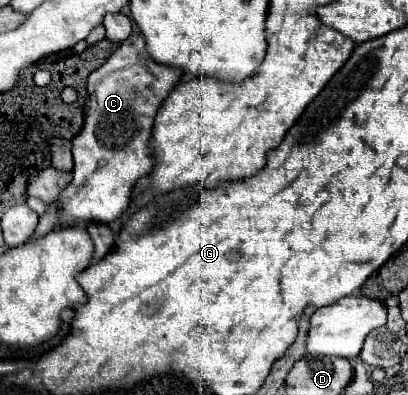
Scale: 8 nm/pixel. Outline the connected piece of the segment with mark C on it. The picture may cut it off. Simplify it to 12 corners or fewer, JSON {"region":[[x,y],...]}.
{"region":[[130,34],[94,74],[60,224],[110,224],[182,72]]}

